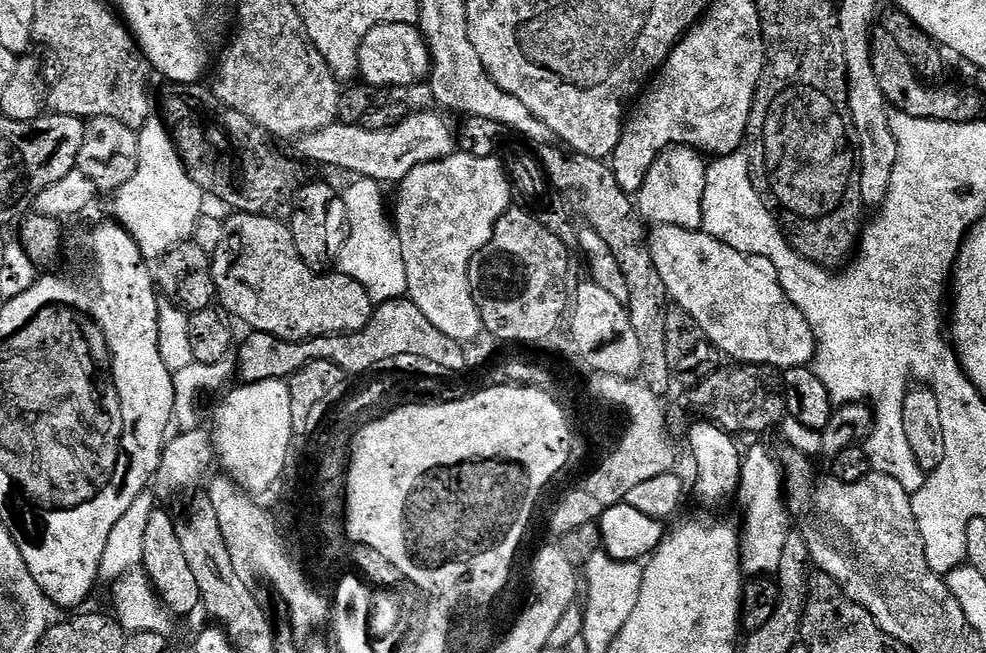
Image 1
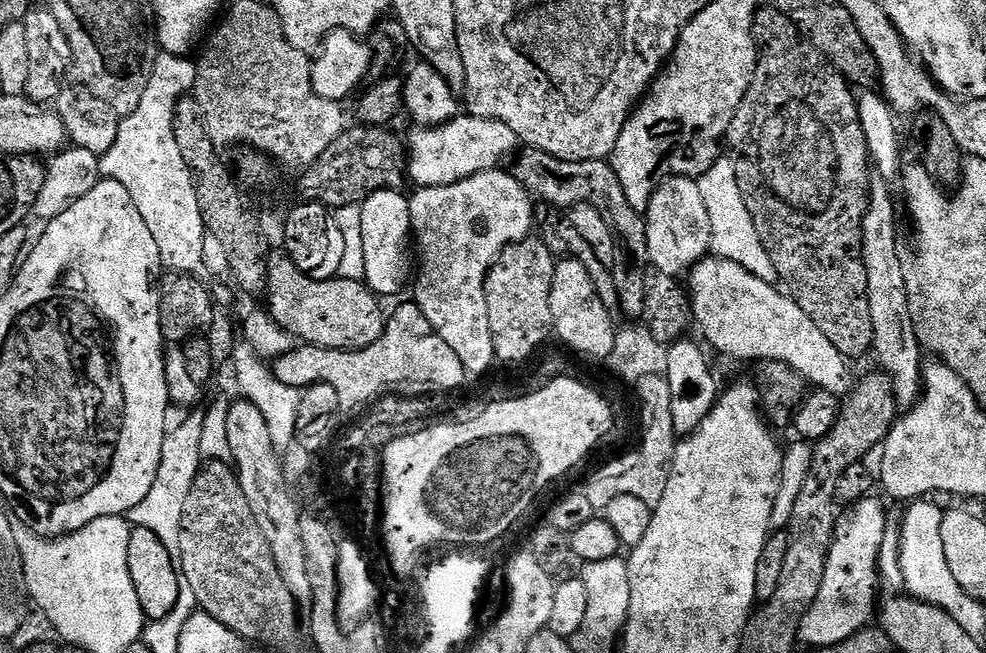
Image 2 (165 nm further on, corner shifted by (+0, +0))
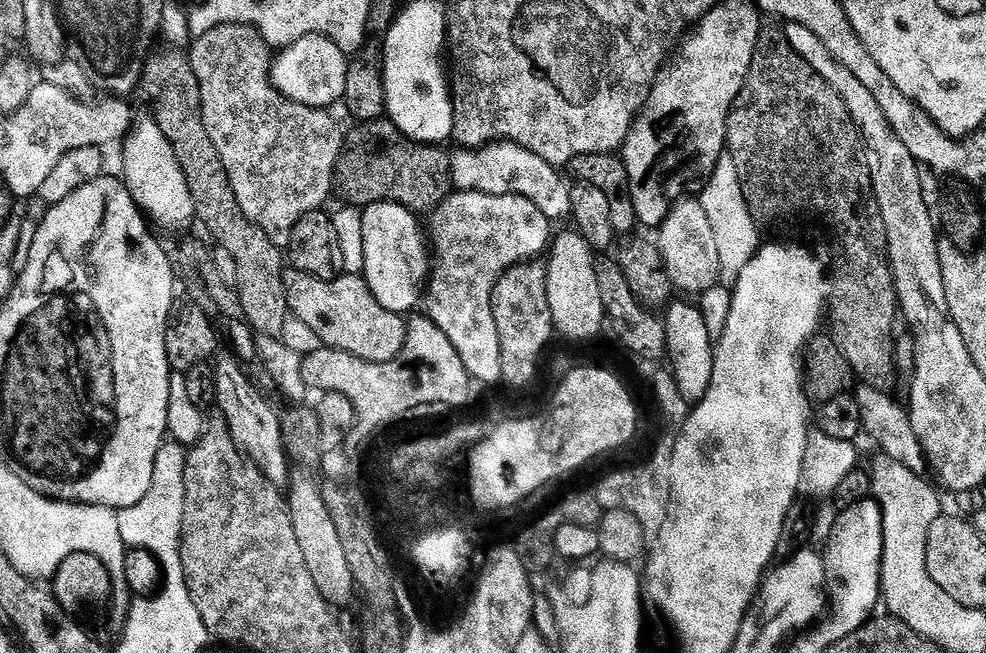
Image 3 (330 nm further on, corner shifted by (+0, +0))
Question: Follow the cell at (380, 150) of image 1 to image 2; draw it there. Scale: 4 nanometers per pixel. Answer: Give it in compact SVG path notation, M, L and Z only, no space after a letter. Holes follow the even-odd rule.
M457 114L445 124L432 127L413 127L413 132L406 136L406 176L409 181L413 180L416 188L433 188L434 186L450 186L454 182L462 182L479 172L491 172L499 169L500 164L508 155L515 155L520 143L514 130L506 126L506 122L478 118L471 114Z

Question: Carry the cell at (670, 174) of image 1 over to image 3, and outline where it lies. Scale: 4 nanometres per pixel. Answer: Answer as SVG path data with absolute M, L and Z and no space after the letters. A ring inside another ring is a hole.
M685 198L677 201L672 212L664 220L656 238L660 256L664 260L664 268L671 279L673 287L694 294L704 292L716 284L719 285L721 259L718 255L718 244L710 220L697 199Z

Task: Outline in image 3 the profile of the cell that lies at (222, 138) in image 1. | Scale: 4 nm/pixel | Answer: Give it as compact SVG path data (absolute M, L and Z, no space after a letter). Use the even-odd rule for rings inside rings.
M388 118L371 121L368 132L356 132L347 137L340 161L336 163L335 191L345 205L361 210L372 204L401 204L406 210L417 214L431 214L454 191L452 182L452 157L443 147L412 141L395 127Z

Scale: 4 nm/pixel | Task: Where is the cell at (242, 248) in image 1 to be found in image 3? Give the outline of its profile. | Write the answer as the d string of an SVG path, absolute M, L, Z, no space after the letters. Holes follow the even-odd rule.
M288 270L284 273L284 293L288 299L289 313L314 330L325 348L333 348L363 360L387 360L388 357L398 355L406 342L408 326L405 317L399 312L386 310L386 306L382 306L382 302L378 302L378 298L374 298L363 275L340 274L335 280L319 280L310 274Z

